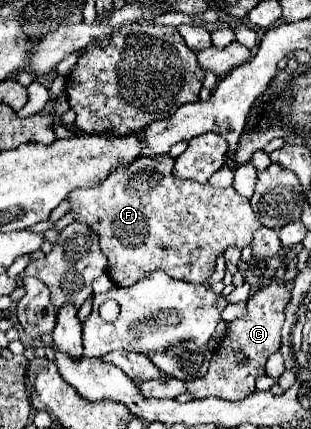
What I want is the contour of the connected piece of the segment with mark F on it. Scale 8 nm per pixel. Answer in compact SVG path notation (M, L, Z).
M158 154L154 158L138 158L134 164L116 168L102 184L94 188L80 188L70 192L66 198L70 202L70 212L76 222L90 226L100 238L100 250L108 258L108 276L118 286L136 284L142 276L152 270L162 270L172 278L204 284L214 272L216 258L226 252L228 246L244 248L252 242L254 232L262 226L258 224L250 202L234 188L212 188L210 184L180 180L172 174L174 158L168 154Z

